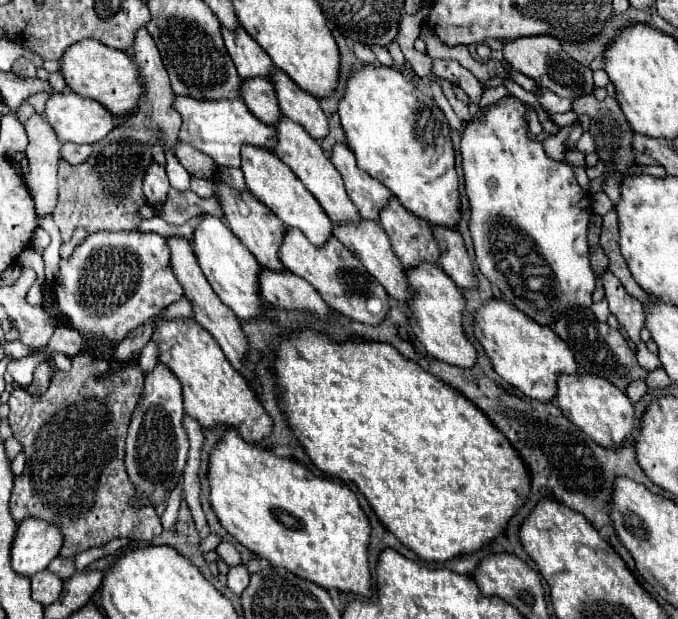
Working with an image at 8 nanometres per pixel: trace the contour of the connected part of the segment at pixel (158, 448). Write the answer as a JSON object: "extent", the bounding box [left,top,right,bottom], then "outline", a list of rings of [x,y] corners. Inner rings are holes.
{"extent":[126,364,188,502],"outline":[[[156,364],[146,374],[146,384],[142,398],[134,410],[128,438],[126,438],[126,470],[130,480],[136,484],[140,496],[150,496],[152,502],[164,500],[170,490],[180,480],[186,454],[188,454],[188,434],[182,426],[182,392],[178,378],[164,364]]]}

